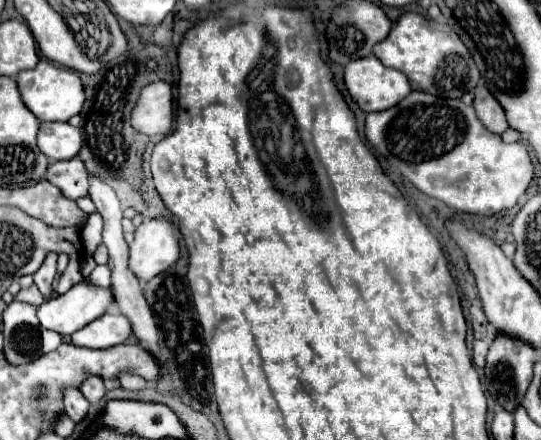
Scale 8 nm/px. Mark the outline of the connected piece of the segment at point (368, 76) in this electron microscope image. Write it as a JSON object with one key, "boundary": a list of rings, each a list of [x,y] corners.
{"boundary":[[[368,55],[368,57],[362,57],[358,61],[350,61],[344,67],[344,83],[346,83],[346,89],[348,89],[350,97],[366,113],[390,109],[390,107],[398,105],[412,91],[410,81],[406,79],[406,75],[396,71],[396,69],[384,67],[376,55]]]}

